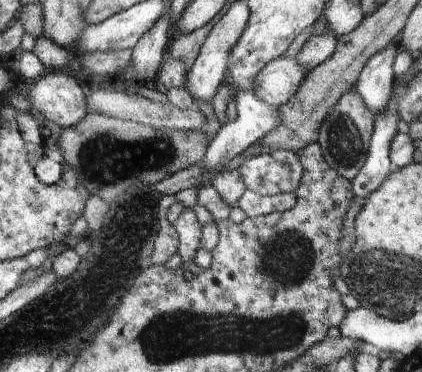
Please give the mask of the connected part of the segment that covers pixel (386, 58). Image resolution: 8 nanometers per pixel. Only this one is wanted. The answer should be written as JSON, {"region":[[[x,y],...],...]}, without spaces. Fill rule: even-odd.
{"region":[[[390,43],[382,51],[373,55],[360,72],[356,93],[360,95],[366,109],[375,117],[386,111],[395,87],[394,61],[398,55],[398,45]]]}

